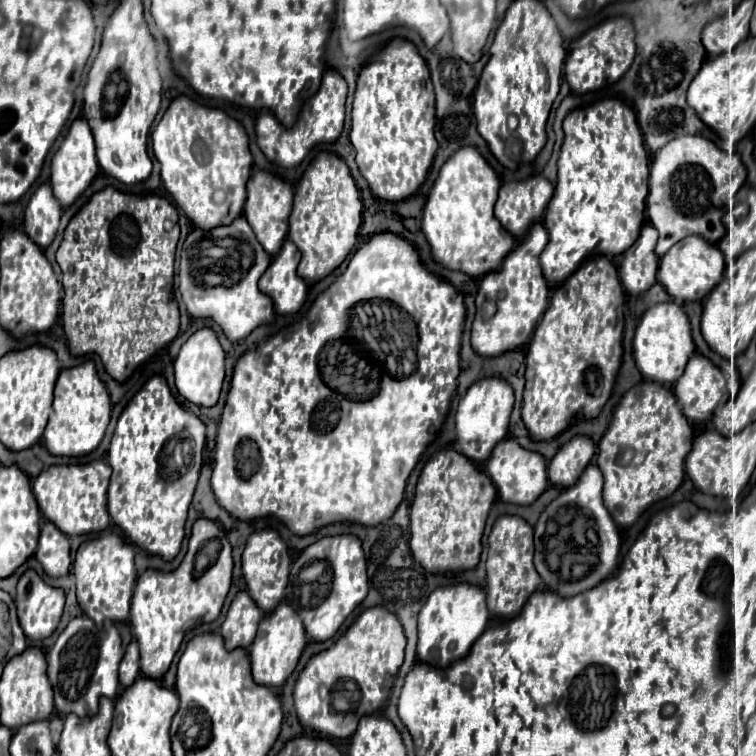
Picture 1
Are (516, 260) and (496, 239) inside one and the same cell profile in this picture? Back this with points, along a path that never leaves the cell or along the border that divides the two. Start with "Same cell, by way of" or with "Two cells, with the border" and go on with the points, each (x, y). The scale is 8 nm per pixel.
Two cells, with the border (478, 280), (486, 276), (486, 274), (502, 269), (506, 256), (515, 248), (516, 240)

